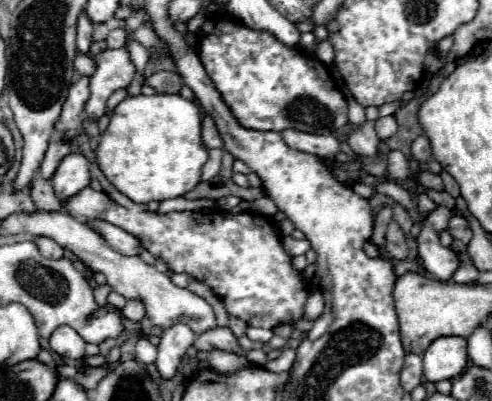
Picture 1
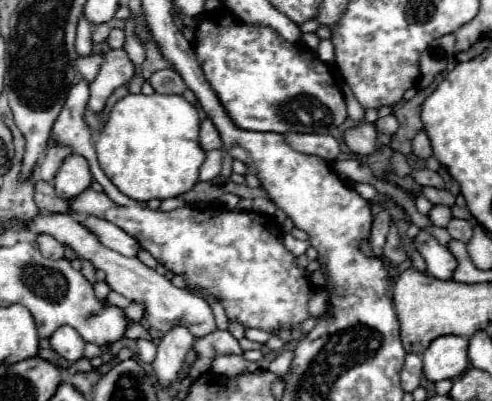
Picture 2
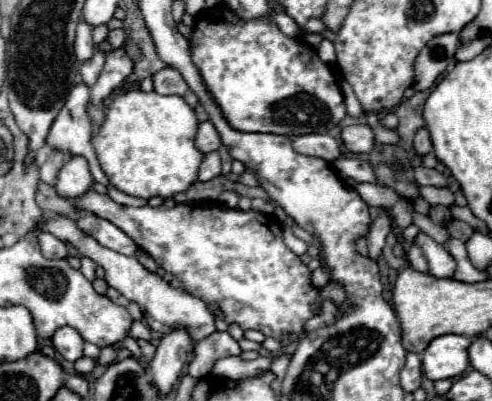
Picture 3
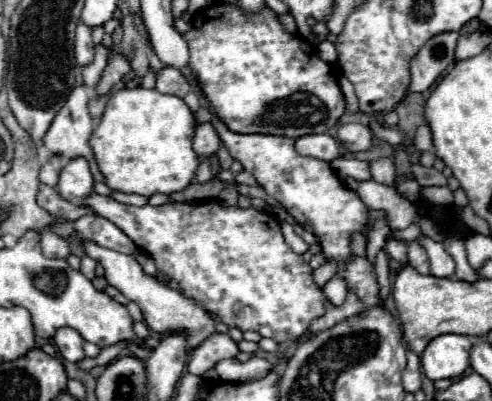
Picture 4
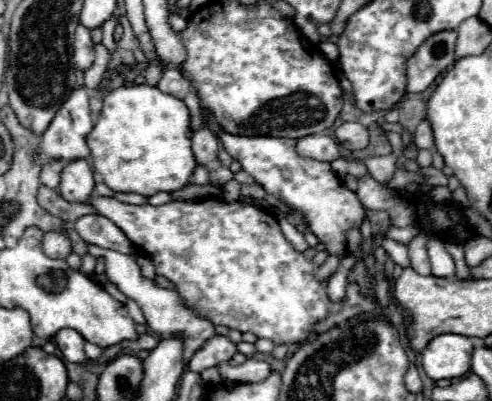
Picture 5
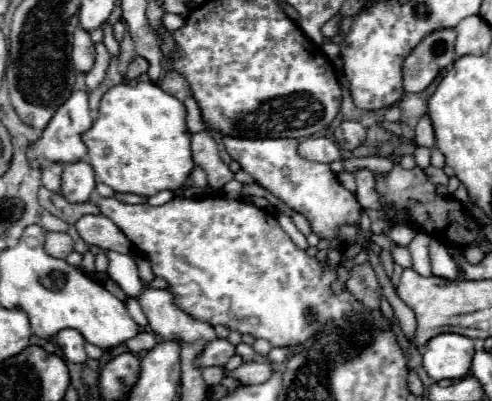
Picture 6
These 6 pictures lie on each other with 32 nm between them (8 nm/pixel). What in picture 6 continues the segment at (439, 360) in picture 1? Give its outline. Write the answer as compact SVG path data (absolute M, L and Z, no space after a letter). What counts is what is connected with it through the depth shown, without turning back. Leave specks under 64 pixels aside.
M440 334L434 336L420 352L424 370L428 376L438 382L442 378L458 380L470 372L474 340L460 334Z

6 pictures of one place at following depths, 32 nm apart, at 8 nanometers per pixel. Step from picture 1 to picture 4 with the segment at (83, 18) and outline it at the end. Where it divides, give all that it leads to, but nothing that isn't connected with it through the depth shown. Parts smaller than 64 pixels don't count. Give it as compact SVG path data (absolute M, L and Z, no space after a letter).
M84 22L78 24L76 28L76 42L74 42L74 56L76 56L76 62L80 66L84 64L90 64L92 62L92 56L94 56L94 42L92 42L92 28L86 26Z

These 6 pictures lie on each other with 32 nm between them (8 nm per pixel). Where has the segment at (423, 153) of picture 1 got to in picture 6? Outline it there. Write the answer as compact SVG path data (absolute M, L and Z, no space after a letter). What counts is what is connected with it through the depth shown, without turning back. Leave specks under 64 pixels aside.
M422 116L418 126L416 126L416 138L414 138L416 146L424 146L424 148L434 148L434 130L430 124L428 116Z

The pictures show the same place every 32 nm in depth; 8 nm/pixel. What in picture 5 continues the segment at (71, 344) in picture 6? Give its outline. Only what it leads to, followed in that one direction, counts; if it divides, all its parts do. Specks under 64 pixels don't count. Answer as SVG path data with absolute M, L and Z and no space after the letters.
M62 328L62 330L58 330L58 334L54 336L54 340L56 340L56 346L60 348L62 356L68 362L82 364L86 360L86 356L84 356L84 338L76 330Z

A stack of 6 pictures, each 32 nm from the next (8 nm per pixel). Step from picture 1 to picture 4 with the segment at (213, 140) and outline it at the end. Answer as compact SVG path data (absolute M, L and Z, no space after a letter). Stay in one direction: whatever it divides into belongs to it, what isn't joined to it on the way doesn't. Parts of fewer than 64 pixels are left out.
M210 122L200 124L194 134L194 150L198 152L200 160L210 158L218 148L220 148L220 138L218 138L214 126Z

